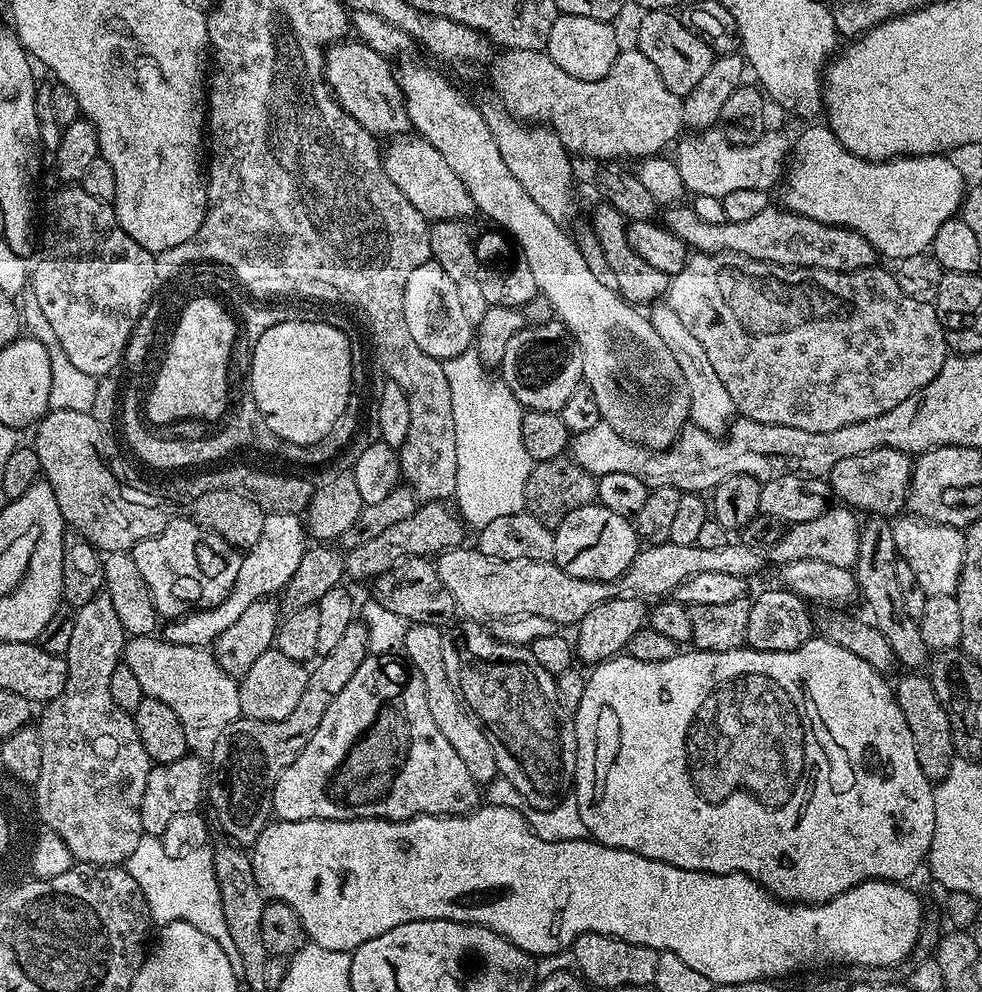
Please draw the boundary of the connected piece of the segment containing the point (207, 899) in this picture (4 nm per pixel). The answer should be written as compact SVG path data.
M143 836L134 849L134 854L126 862L130 878L138 882L138 890L148 903L148 912L152 923L163 926L170 922L190 922L190 926L198 926L202 934L210 934L226 958L230 958L230 966L239 969L238 950L230 938L230 930L226 930L226 918L222 912L222 894L218 894L218 878L214 878L213 849L205 846L185 854L183 858L170 858L166 850L162 850L159 836Z

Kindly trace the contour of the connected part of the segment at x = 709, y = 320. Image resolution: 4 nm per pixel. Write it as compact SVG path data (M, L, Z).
M698 252L689 255L686 266L682 266L682 270L678 270L678 274L669 279L666 302L672 307L674 314L678 314L682 326L686 326L686 330L690 330L694 338L698 338L702 350L706 350L706 358L710 358L722 386L726 386L730 398L734 398L734 406L743 419L774 426L794 426L807 432L842 430L842 426L854 426L854 422L878 418L878 414L886 414L886 410L898 406L898 402L903 402L905 398L910 398L910 394L922 390L938 374L938 370L942 370L942 362L950 354L948 337L945 329L940 327L935 307L902 294L902 286L898 286L895 275L889 269L887 272L880 267L835 272L821 268L787 268L733 252Z

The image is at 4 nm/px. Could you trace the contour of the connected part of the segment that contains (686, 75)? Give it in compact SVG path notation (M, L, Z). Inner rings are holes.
M648 10L643 13L640 25L636 28L635 47L646 58L650 58L650 63L654 70L666 82L669 90L674 90L674 94L683 98L698 86L698 82L705 76L706 70L710 70L714 53L712 47L705 42L698 34L694 34L684 25L683 19L672 10Z

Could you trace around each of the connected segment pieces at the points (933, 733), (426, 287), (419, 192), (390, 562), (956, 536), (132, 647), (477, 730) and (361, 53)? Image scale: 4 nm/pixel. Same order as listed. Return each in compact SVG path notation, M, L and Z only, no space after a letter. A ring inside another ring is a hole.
M908 670L903 674L905 676L894 684L896 701L914 737L914 754L918 754L918 766L922 766L922 774L926 774L930 781L939 782L950 770L953 760L957 759L950 718L946 718L946 710L942 710L942 702L938 702L938 694L934 694L934 686L927 674L920 670Z
M434 262L418 266L418 270L410 274L406 281L404 313L406 326L410 326L410 338L414 338L419 348L426 350L426 354L430 354L435 360L449 360L473 347L474 326L462 310L456 281Z
M408 138L393 139L389 143L392 145L383 149L382 159L390 182L394 182L394 186L398 186L406 198L410 198L410 206L414 206L414 210L418 210L418 214L422 214L429 222L471 217L476 212L474 198L470 198L466 186L462 186L462 178L454 174L446 158L442 158L442 154L434 150L434 146L430 146L426 139L404 139Z
M444 502L421 503L410 518L405 518L403 522L390 526L390 530L378 534L378 538L372 539L371 542L362 542L362 546L357 548L347 549L344 556L347 579L372 582L376 577L383 576L385 572L404 560L415 556L436 558L441 552L447 552L450 548L461 547L465 543L466 525L459 515L448 507L449 505Z
M904 514L892 524L894 546L897 557L910 566L918 586L922 586L928 597L934 594L956 595L958 578L962 574L962 554L964 553L964 533L954 526L942 526L919 516Z
M155 635L134 636L124 646L122 662L134 670L145 696L166 702L166 706L178 714L180 721L189 730L219 730L230 722L241 719L237 677L222 670L207 647L171 644L167 638L156 639Z
M413 624L404 635L403 653L420 674L426 685L426 702L429 703L430 714L438 725L438 730L445 735L446 742L457 751L458 758L465 763L466 770L479 785L486 786L492 783L499 772L494 752L487 741L485 732L480 724L467 712L463 701L453 688L446 675L446 664L443 661L442 638L444 632L434 624Z
M345 38L329 47L324 54L324 83L342 110L373 134L385 132L396 138L409 131L408 105L400 88L397 73L392 72L389 57L378 54L356 38Z

